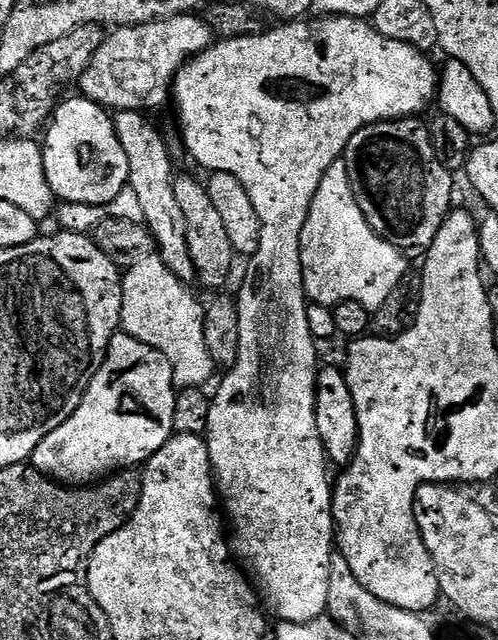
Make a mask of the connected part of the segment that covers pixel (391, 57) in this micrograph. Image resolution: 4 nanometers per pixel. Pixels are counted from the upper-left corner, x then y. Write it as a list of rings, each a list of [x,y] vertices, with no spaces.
[[[328,16],[312,20],[309,24],[304,22],[284,22],[280,28],[272,28],[269,32],[257,31],[251,36],[233,36],[213,43],[212,47],[193,56],[188,63],[180,67],[174,81],[174,98],[176,94],[176,108],[180,111],[180,132],[184,135],[184,148],[208,171],[208,174],[221,172],[231,178],[248,195],[250,206],[260,223],[260,240],[269,240],[276,248],[257,247],[251,253],[248,269],[244,272],[244,281],[240,284],[240,296],[235,297],[236,313],[238,314],[238,350],[236,363],[227,369],[224,381],[211,397],[208,406],[208,426],[206,429],[206,447],[208,449],[208,463],[211,475],[214,477],[214,487],[218,493],[222,512],[228,515],[228,524],[232,527],[230,532],[230,551],[238,561],[239,567],[254,581],[258,589],[259,599],[264,599],[263,607],[277,616],[277,621],[285,624],[308,624],[311,620],[321,619],[328,607],[328,579],[332,574],[331,568],[325,568],[324,560],[332,560],[334,555],[334,536],[331,531],[324,529],[326,524],[326,505],[330,500],[330,476],[327,472],[324,444],[316,430],[316,347],[317,341],[313,339],[305,323],[306,297],[304,295],[304,275],[300,261],[300,249],[297,247],[300,239],[301,217],[292,216],[300,199],[306,193],[316,192],[326,173],[333,167],[332,164],[341,159],[344,146],[350,142],[360,128],[370,124],[379,124],[382,120],[402,120],[415,117],[428,104],[428,99],[435,97],[438,92],[438,72],[426,57],[420,53],[419,47],[404,44],[401,40],[388,40],[384,36],[376,35],[375,28],[367,19],[355,16]]]

